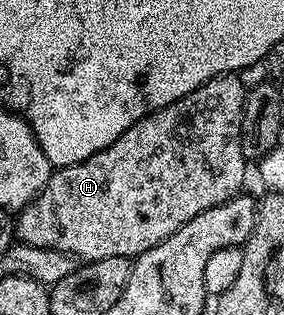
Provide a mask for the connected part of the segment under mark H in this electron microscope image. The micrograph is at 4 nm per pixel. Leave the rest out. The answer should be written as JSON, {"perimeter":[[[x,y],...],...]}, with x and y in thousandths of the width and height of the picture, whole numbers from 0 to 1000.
{"perimeter":[[[775,235],[768,244],[704,267],[704,279],[662,292],[662,305],[648,305],[634,317],[620,317],[560,349],[528,352],[489,387],[465,394],[465,406],[451,406],[451,419],[437,419],[437,432],[423,432],[405,451],[380,457],[380,470],[310,495],[310,508],[296,508],[282,521],[201,530],[180,549],[169,584],[155,594],[144,616],[113,632],[60,683],[60,752],[74,765],[95,768],[102,781],[197,787],[218,803],[303,832],[335,832],[370,819],[454,819],[468,825],[486,810],[549,787],[549,775],[592,762],[592,749],[606,749],[634,724],[648,724],[648,711],[662,711],[662,698],[676,698],[676,686],[704,686],[704,673],[732,673],[732,660],[761,660],[810,629],[838,625],[842,616],[856,613],[863,594],[852,587],[866,578],[866,527],[873,527],[873,508],[852,492],[852,384],[859,381],[866,292],[870,283],[852,273],[838,241],[824,235]]]}

